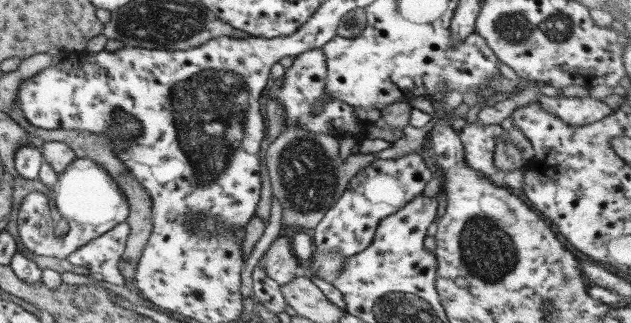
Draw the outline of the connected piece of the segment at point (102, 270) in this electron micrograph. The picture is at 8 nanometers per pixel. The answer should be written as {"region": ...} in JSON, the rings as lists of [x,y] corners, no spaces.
{"region":[[[125,222],[120,223],[70,253],[67,260],[80,267],[91,279],[125,285],[124,276],[119,270],[119,261],[129,234],[129,226]]]}

